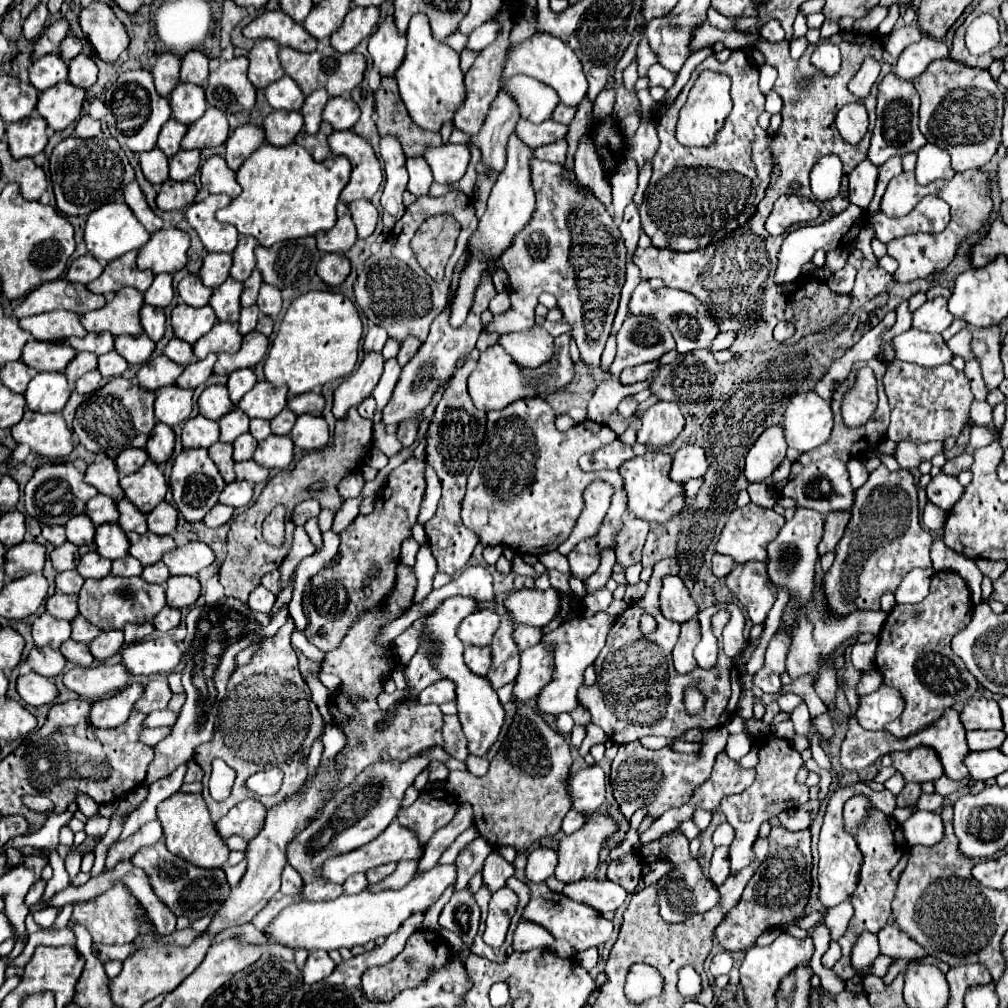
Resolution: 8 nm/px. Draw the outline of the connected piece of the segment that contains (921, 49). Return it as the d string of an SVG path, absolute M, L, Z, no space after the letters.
M923 34L917 44L909 44L909 48L901 52L901 56L893 66L893 72L903 80L913 80L919 74L923 74L933 60L943 58L947 54L949 50L941 40L933 40L931 36Z

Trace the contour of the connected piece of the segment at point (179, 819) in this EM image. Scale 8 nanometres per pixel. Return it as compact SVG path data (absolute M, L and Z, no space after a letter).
M177 792L163 800L157 806L157 820L163 826L165 846L169 852L185 858L187 862L201 866L201 868L219 868L229 858L229 848L221 836L217 836L215 824L211 822L209 810L205 806L205 800L201 794L185 794Z

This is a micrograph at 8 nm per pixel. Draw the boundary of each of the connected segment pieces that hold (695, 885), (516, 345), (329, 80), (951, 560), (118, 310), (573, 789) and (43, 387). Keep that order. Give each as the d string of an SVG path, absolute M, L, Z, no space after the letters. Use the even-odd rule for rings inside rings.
M669 832L669 834L661 836L659 840L641 846L641 856L645 856L647 862L653 862L653 860L657 860L657 854L661 852L663 846L667 846L667 858L675 864L675 870L669 872L669 874L665 874L659 880L661 918L665 922L677 924L677 922L685 922L691 914L699 914L699 912L711 910L713 904L719 902L719 892L717 892L715 884L705 878L705 874L701 872L699 862L689 856L689 840L685 836L681 836L679 832Z
M539 324L529 330L501 334L499 344L525 368L537 368L553 358L553 336Z
M321 42L317 46L315 52L297 52L293 48L281 48L279 50L279 62L285 70L287 76L291 76L299 86L301 86L301 92L307 96L311 94L313 90L317 88L325 88L329 92L329 96L343 96L343 94L349 94L355 86L361 84L363 80L363 72L365 72L365 58L357 52L347 52L347 54L341 54L337 50L333 50L329 44Z
M935 538L933 546L931 546L931 560L933 560L933 568L937 572L939 570L949 570L949 572L961 574L961 578L971 588L971 600L975 604L979 604L983 600L981 598L981 580L983 580L983 574L975 566L973 560L969 560L967 556L961 556L957 552L953 552L951 548L947 548L945 542L943 542L943 538Z
M121 288L113 294L111 300L99 310L87 312L81 316L81 324L87 332L111 332L119 334L141 334L141 318L139 310L143 304L143 294L135 288Z
M589 766L569 778L569 796L573 810L595 812L605 800L605 774L601 766ZM585 804L585 806L583 806Z
M39 372L25 390L25 402L35 412L61 412L69 400L71 386L63 372Z

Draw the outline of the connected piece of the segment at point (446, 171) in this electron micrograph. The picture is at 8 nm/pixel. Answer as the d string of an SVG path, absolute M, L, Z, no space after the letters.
M443 144L439 148L425 148L423 158L433 172L435 182L453 184L463 178L471 154L467 144Z

